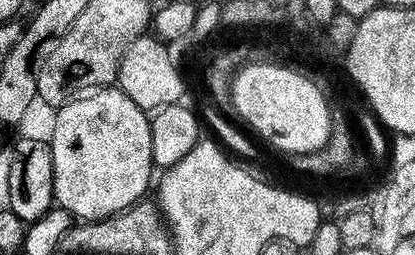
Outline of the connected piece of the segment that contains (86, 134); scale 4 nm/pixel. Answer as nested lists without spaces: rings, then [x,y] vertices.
[[[111,86],[91,91],[89,94],[79,95],[71,104],[66,104],[58,112],[58,117],[54,120],[54,133],[48,136],[50,153],[52,154],[52,166],[54,167],[54,199],[57,207],[70,212],[71,217],[82,222],[91,220],[105,220],[107,216],[114,216],[117,212],[124,211],[132,205],[139,203],[146,192],[146,187],[150,184],[150,175],[156,172],[156,165],[152,154],[152,130],[150,129],[151,117],[147,109],[141,108],[132,100],[129,94],[121,87]]]

